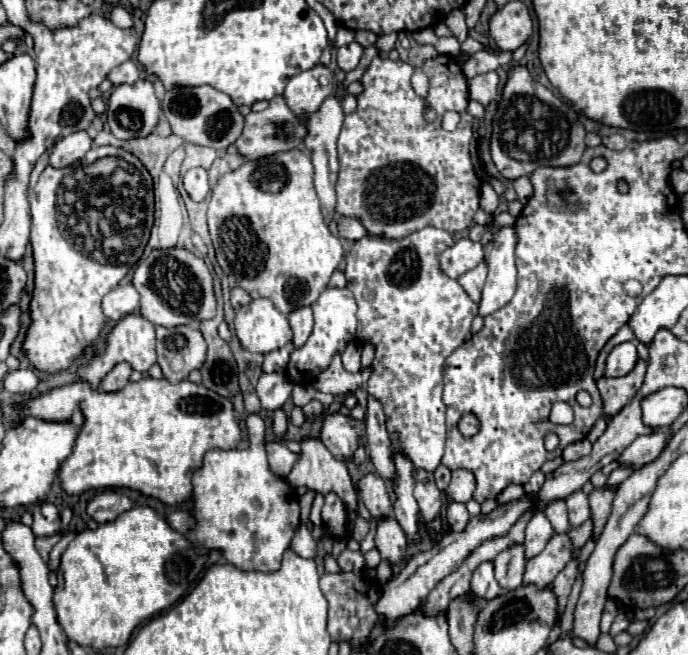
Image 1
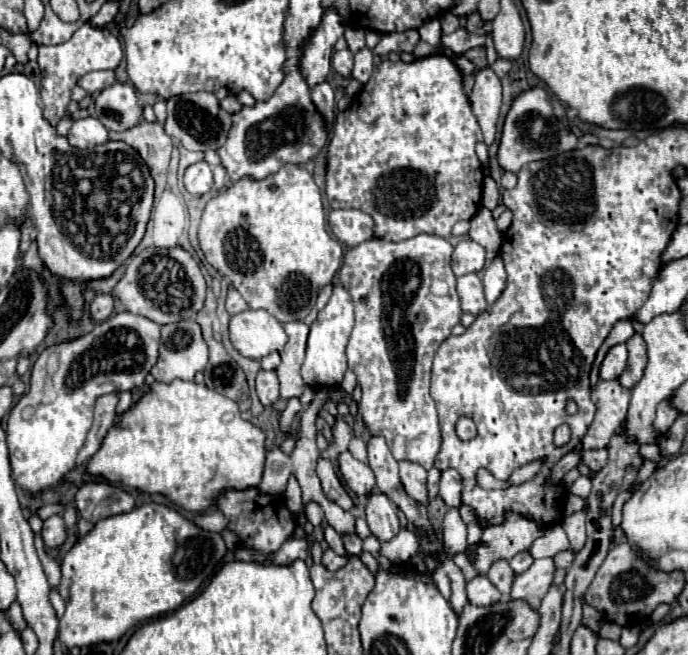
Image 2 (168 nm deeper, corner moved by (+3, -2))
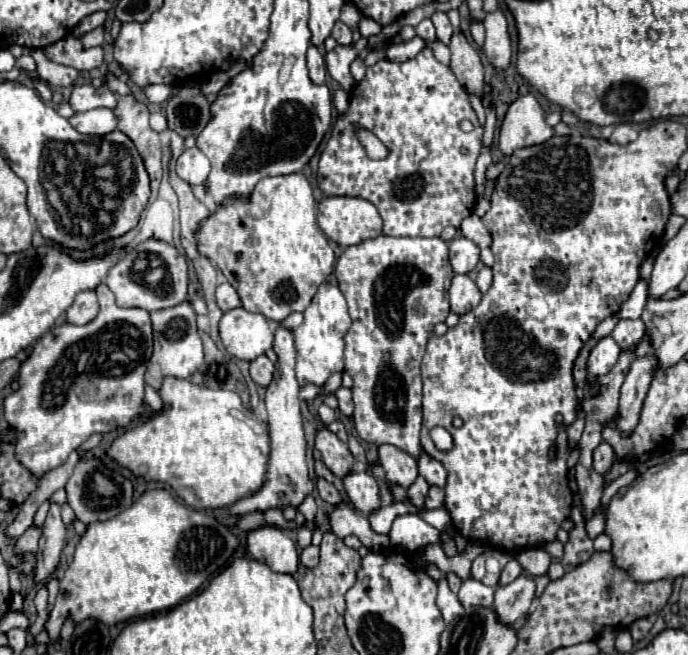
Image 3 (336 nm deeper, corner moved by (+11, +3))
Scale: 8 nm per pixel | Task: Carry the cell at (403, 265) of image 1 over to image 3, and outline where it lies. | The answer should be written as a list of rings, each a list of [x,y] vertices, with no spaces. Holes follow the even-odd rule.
[[[379,236],[345,248],[335,266],[353,324],[347,332],[345,372],[353,378],[353,422],[365,442],[393,444],[419,458],[421,442],[421,358],[433,324],[449,314],[449,286],[455,276],[441,238]]]

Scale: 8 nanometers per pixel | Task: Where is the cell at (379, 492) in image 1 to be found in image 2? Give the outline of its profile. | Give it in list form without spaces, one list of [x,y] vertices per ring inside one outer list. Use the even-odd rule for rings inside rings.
[[[349,451],[341,453],[339,457],[339,471],[347,483],[347,487],[359,495],[359,497],[369,497],[375,491],[375,475],[369,469],[367,463],[357,461]]]

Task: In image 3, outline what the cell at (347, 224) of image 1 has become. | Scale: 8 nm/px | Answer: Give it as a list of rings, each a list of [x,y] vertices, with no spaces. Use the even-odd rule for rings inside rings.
[[[325,196],[319,202],[317,224],[325,236],[341,248],[383,234],[383,220],[377,208],[363,198]]]

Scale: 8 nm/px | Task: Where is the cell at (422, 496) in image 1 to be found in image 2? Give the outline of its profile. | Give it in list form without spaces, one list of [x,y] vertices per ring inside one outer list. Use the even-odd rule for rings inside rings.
[[[401,461],[399,463],[399,475],[401,483],[409,497],[413,497],[421,505],[429,505],[429,493],[427,493],[427,471],[421,465]]]

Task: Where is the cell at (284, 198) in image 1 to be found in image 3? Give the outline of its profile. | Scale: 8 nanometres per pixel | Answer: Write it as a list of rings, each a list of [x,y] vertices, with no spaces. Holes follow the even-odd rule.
[[[303,174],[263,178],[255,186],[249,200],[239,198],[225,202],[223,208],[217,208],[215,214],[203,220],[199,224],[197,238],[199,252],[205,254],[225,274],[229,284],[237,290],[243,308],[263,314],[267,320],[273,322],[281,322],[293,312],[303,312],[315,296],[319,284],[323,284],[335,268],[335,252],[317,226],[313,190]]]

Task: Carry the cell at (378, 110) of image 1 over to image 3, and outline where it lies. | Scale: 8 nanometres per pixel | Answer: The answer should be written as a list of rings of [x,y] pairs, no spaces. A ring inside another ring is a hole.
[[[423,48],[407,62],[391,62],[385,58],[369,66],[365,78],[353,88],[349,110],[335,122],[327,148],[321,154],[317,182],[327,196],[359,196],[373,202],[383,218],[383,234],[387,236],[439,236],[445,226],[459,228],[463,218],[473,212],[473,170],[483,146],[481,136],[483,128],[471,108],[467,90],[459,84],[451,68],[443,66],[429,48]],[[463,120],[471,120],[475,130],[463,132],[459,128]],[[355,124],[375,132],[389,148],[385,160],[375,162],[367,156],[361,142],[353,136]],[[461,148],[467,148],[469,152],[463,154]]]

